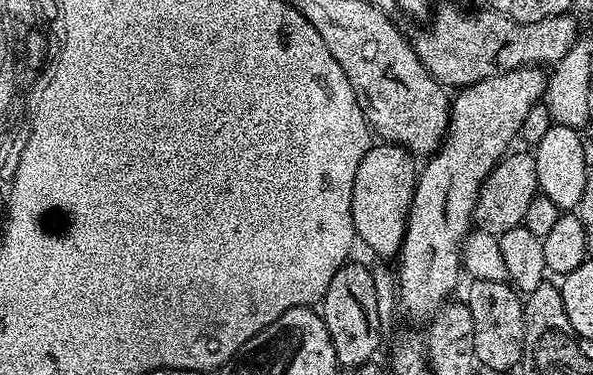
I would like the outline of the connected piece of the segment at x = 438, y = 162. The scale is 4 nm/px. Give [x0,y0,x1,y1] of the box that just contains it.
[395,66,547,323]

